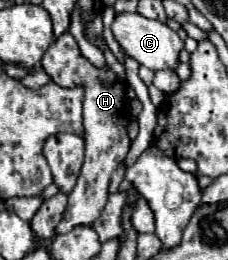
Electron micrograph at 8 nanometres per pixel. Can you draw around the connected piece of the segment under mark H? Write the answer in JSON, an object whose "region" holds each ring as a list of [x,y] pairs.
{"region":[[[69,31],[55,39],[51,49],[43,55],[41,65],[53,83],[67,89],[73,89],[77,85],[85,87],[85,103],[83,103],[85,163],[81,167],[77,185],[69,193],[69,205],[63,213],[63,219],[57,225],[57,233],[67,233],[75,225],[91,225],[99,217],[109,197],[107,189],[111,183],[111,175],[123,163],[129,151],[131,139],[129,139],[127,127],[131,121],[131,113],[129,113],[129,101],[127,101],[127,85],[117,79],[117,73],[109,65],[105,69],[97,69],[95,65],[91,65],[81,55],[79,45]]]}

